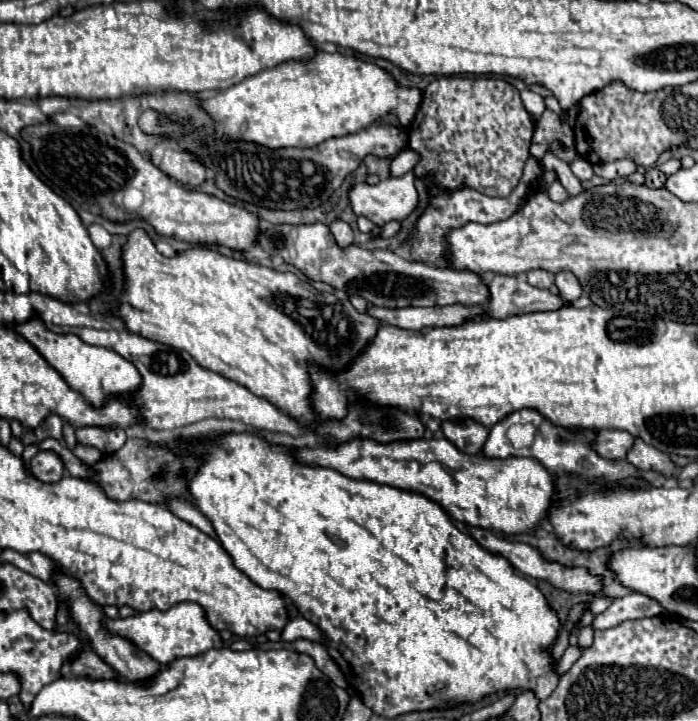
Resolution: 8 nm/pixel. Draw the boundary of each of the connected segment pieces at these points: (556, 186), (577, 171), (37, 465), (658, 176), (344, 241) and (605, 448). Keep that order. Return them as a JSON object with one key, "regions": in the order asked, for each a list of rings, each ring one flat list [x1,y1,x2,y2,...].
{"regions":[[[555,181,555,183,549,187,549,199,551,199,551,201,563,203,567,197,569,197,569,193,565,191,565,187,563,187,559,181]],[[583,158,574,160,569,166,580,181,589,180,594,176,592,164]],[[39,451,29,461,27,467,31,475,35,475,39,481,45,481,45,483,55,483,65,475,65,465,55,451]],[[651,168,648,170,644,169,643,174,645,176,644,185,647,187,657,189,665,187,666,176,657,168]],[[333,221,331,233,333,233,335,241,337,241,341,247,347,247,347,245,353,243,353,231,351,231,351,227,349,227,347,223,343,223,343,221]],[[603,429,597,435,595,449,605,459,623,459,627,455,627,451,633,447,633,443,635,443,635,435,631,435,627,431]]]}

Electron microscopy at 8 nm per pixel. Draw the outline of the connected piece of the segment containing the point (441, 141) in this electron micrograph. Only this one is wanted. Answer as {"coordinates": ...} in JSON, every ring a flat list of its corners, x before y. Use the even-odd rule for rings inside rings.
{"coordinates":[[451,75,447,79,437,79,437,81,429,83,429,87,423,91,423,103,421,103,419,111,415,113,415,119,413,119,411,127,409,127,409,149,419,155,419,161,413,167,413,173,415,173,417,179,425,179,427,183,431,179,431,183,435,187,439,187,439,189,443,189,447,193,463,189,463,187,471,187,471,189,475,189,475,191,479,191,483,195,489,195,489,197,507,197,519,185,519,181,523,177,523,167,525,167,525,161,529,159,529,145,531,145,533,129,535,129,535,121,525,111,523,101,519,97,519,91,511,83,507,83,503,79,493,79,493,77,491,79,471,79,471,77,461,77,461,75]]}

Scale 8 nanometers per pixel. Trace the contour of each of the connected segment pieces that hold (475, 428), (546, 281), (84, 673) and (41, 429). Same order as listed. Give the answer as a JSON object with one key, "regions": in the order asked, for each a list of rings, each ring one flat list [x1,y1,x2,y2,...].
{"regions":[[[449,419,449,421,443,421,441,427,445,437,451,443,455,443,455,447,459,447,463,453,469,453,469,455,481,453,489,435,487,427,475,419]],[[529,271,527,273,527,281,529,285,533,287,539,287,539,289,549,289,555,281,555,275,551,275,549,271]],[[93,651,79,653,71,663,61,669,63,677,87,677,87,679,117,679,119,675]],[[51,413,51,415,47,415,45,421,35,429,35,437,37,437,37,441,43,441,43,439,47,439,47,437,55,437,55,439,63,441,61,429,63,429,63,419,57,417,55,413]]]}

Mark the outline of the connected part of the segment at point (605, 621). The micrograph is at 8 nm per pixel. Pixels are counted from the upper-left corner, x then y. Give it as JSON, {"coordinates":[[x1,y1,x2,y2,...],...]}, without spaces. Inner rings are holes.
{"coordinates":[[629,593,625,597,615,599,607,607,607,611,597,615,593,619,591,627,593,629,609,629,609,627,617,627,619,623,623,623,627,619,659,617,663,613,665,613,665,609,659,607,659,603,655,603,653,599,647,599,645,595,639,595,639,593]]}

